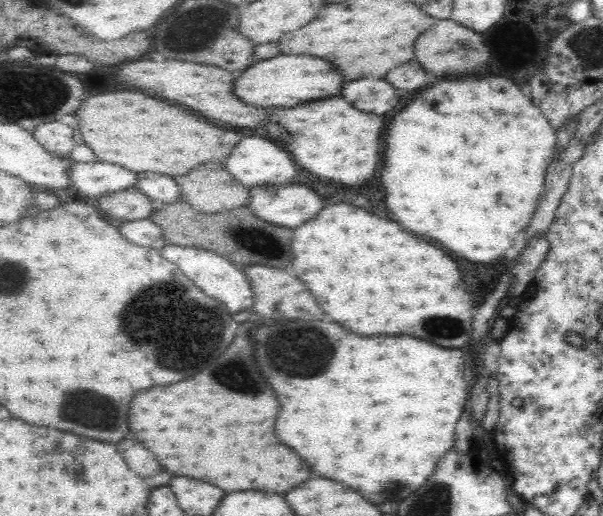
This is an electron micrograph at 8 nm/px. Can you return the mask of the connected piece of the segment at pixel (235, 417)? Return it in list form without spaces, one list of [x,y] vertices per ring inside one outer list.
[[[215,360],[207,370],[189,380],[137,392],[129,404],[129,430],[171,474],[205,480],[225,492],[263,490],[285,494],[305,482],[311,470],[291,448],[279,444],[273,430],[277,414],[279,402],[269,386],[259,394],[237,392],[229,386]]]

